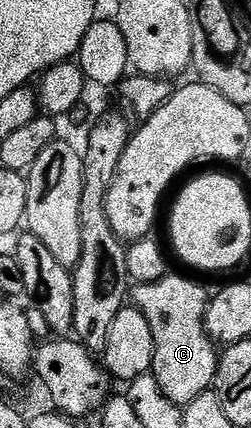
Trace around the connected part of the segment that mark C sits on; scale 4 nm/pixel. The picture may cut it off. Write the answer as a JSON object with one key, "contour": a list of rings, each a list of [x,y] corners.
{"contour":[[[173,272],[166,273],[165,277],[151,284],[134,285],[131,290],[132,305],[143,312],[143,316],[147,316],[147,324],[151,324],[151,332],[155,336],[152,376],[161,389],[162,396],[182,408],[195,400],[195,396],[203,396],[203,392],[210,390],[217,375],[219,350],[205,330],[205,308],[210,297],[210,291],[205,291],[199,283]]]}

